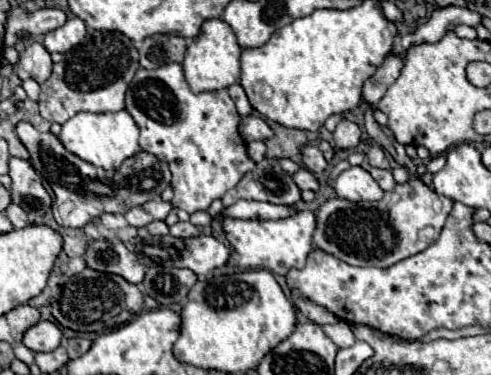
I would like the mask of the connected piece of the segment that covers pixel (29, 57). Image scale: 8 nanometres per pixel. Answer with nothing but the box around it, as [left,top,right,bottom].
[16,42,52,84]

